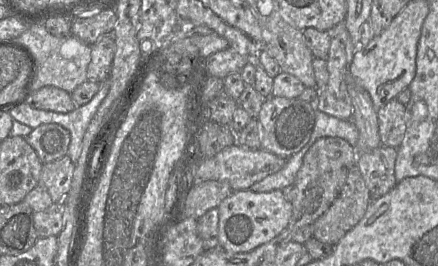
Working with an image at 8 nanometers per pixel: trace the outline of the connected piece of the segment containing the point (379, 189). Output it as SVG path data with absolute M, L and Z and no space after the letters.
M380 145L357 156L357 165L372 198L380 198L398 183L395 179L397 148Z

